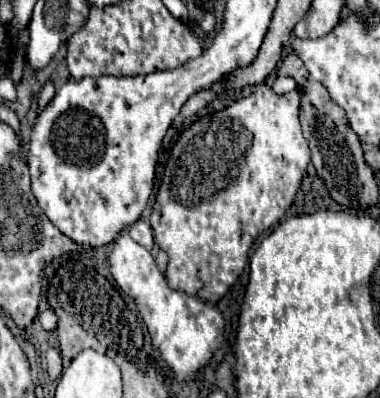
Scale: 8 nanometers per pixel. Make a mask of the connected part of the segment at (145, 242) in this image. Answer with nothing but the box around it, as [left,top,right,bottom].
[129,219,153,249]

